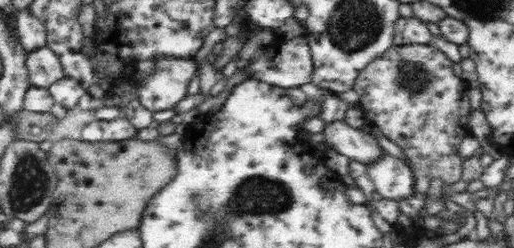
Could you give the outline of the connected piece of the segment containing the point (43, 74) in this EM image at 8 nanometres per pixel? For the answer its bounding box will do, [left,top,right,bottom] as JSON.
[25,46,64,88]

